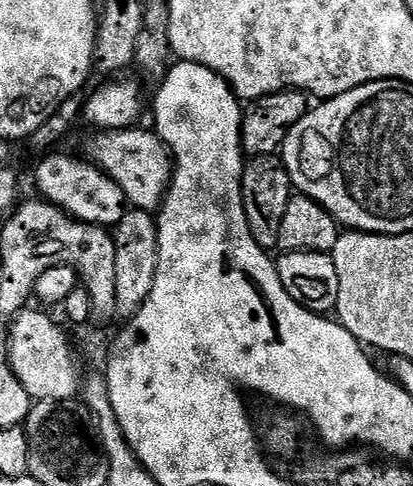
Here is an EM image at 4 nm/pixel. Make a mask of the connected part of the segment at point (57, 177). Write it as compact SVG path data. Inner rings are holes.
M60 153L44 156L36 171L35 185L44 200L63 210L77 221L89 225L115 227L127 212L127 202L122 189L97 166Z

